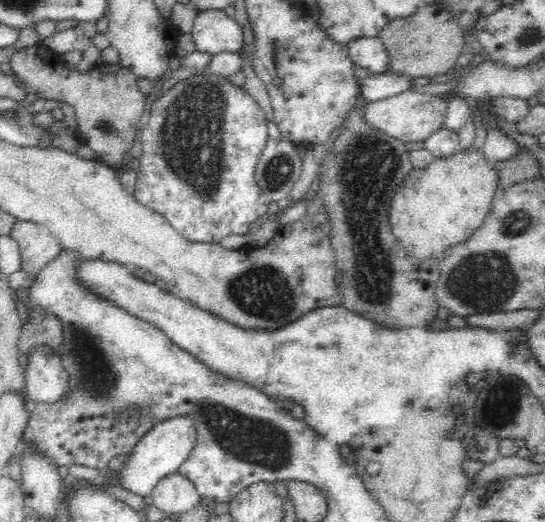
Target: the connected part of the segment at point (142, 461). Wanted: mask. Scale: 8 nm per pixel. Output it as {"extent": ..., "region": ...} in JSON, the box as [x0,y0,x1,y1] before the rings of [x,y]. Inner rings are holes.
{"extent":[115,415,196,497],"region":[[[188,415],[172,417],[155,423],[134,445],[119,473],[119,479],[115,479],[116,484],[141,497],[152,495],[153,488],[161,479],[177,472],[181,464],[185,463],[196,441],[196,421]]]}

